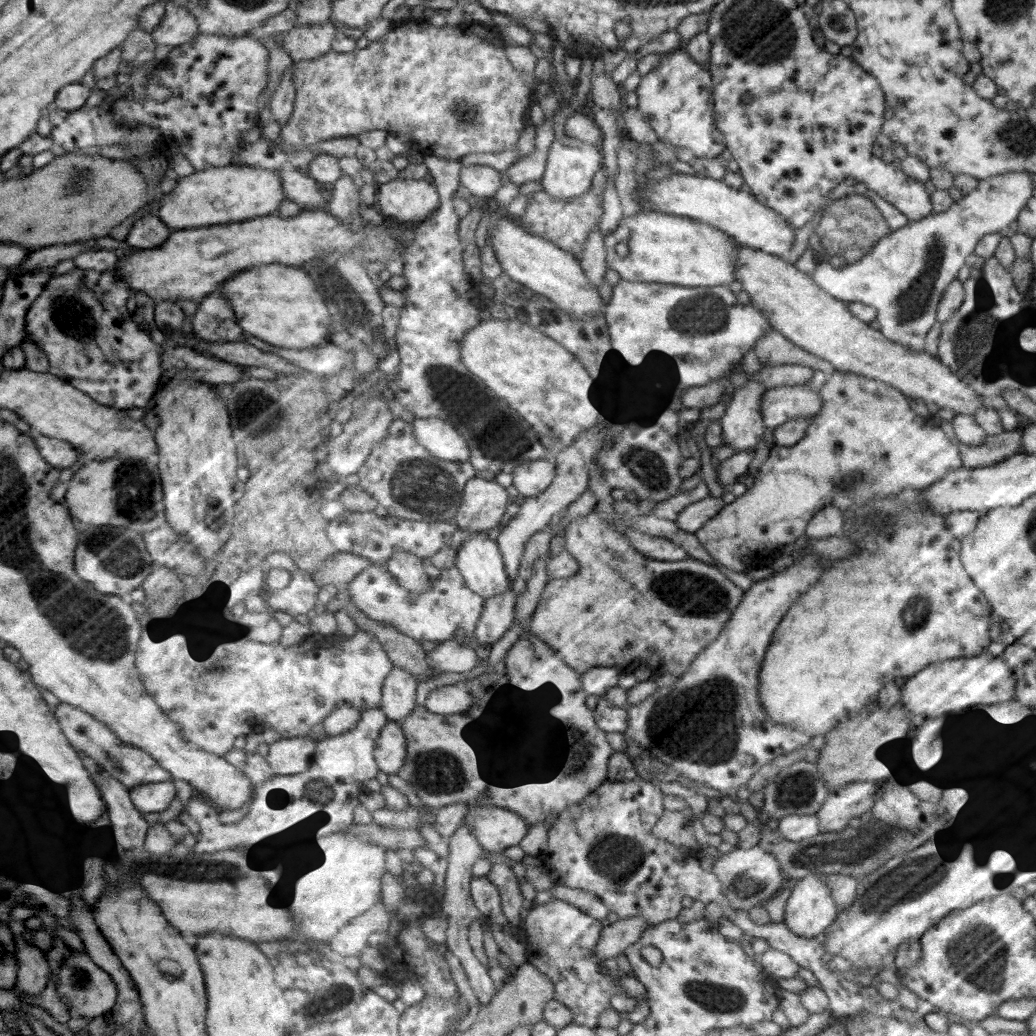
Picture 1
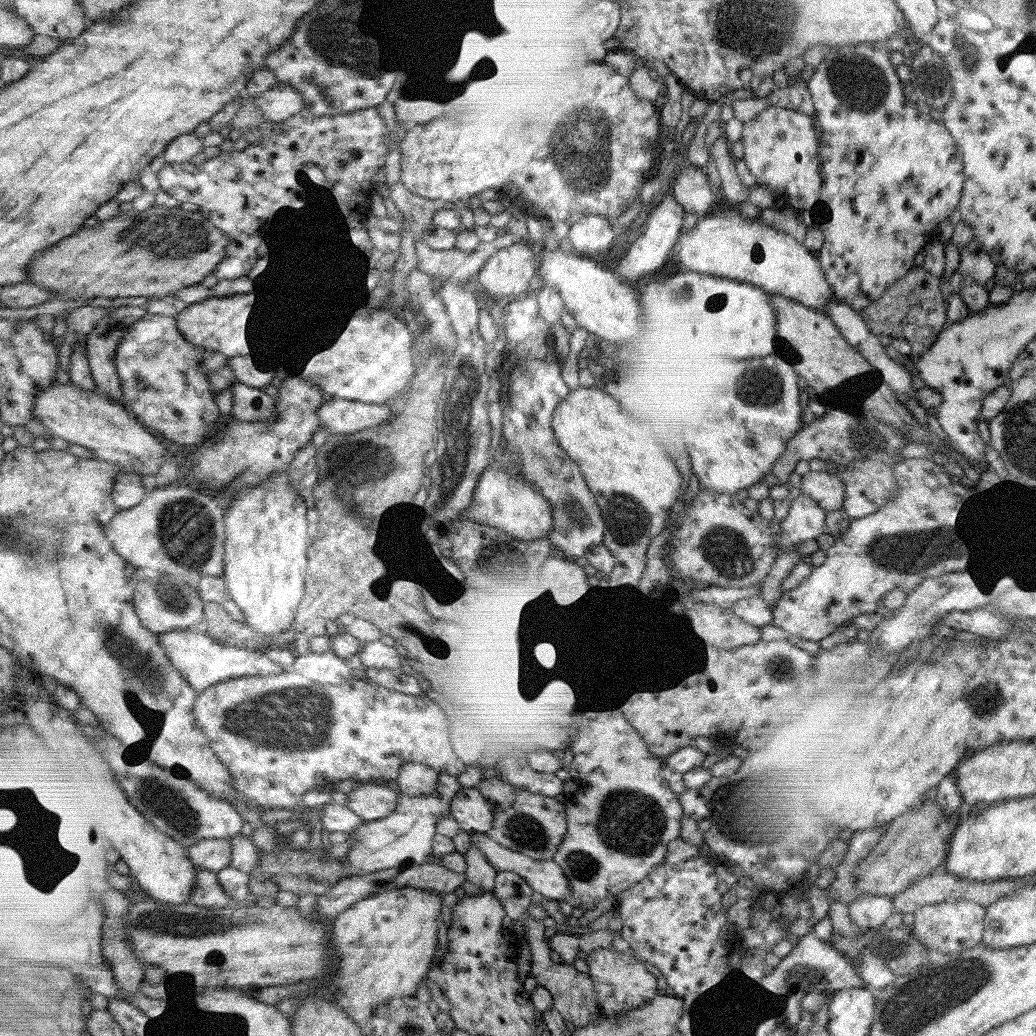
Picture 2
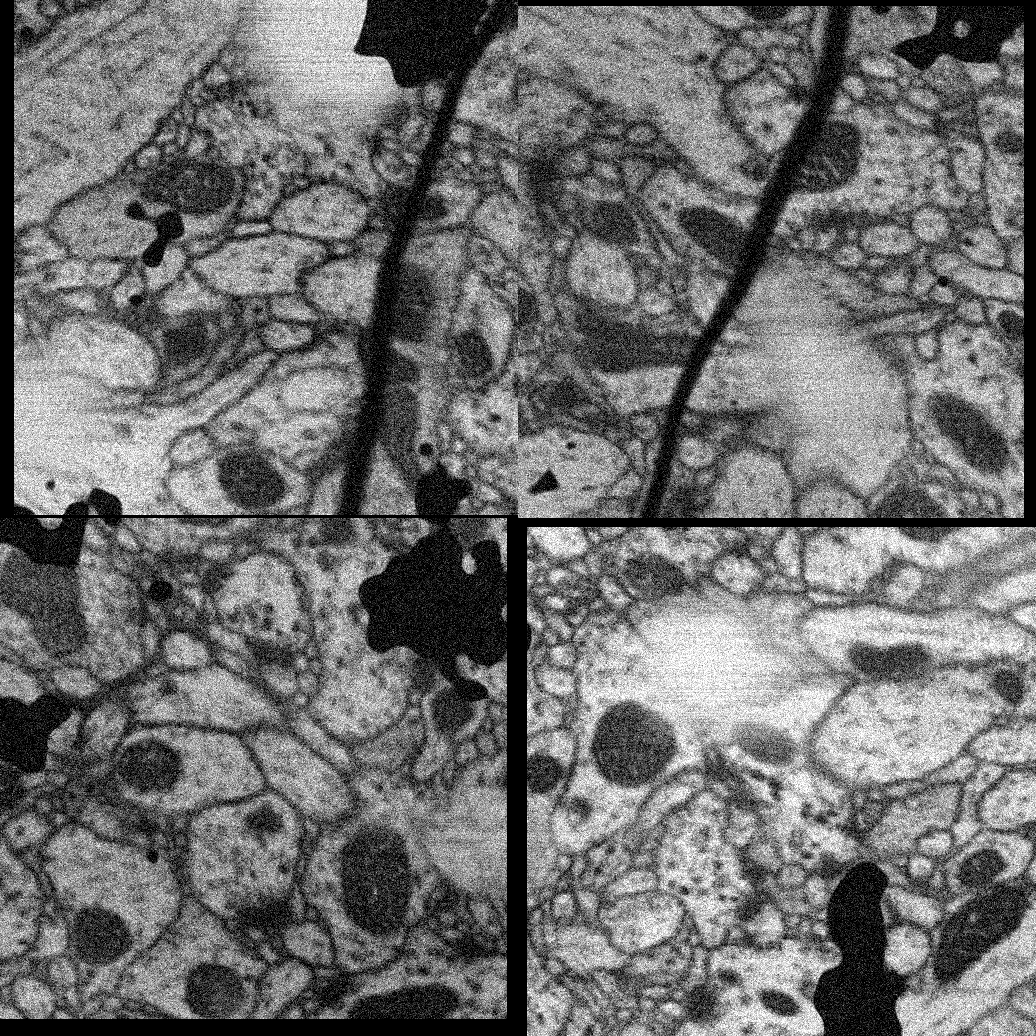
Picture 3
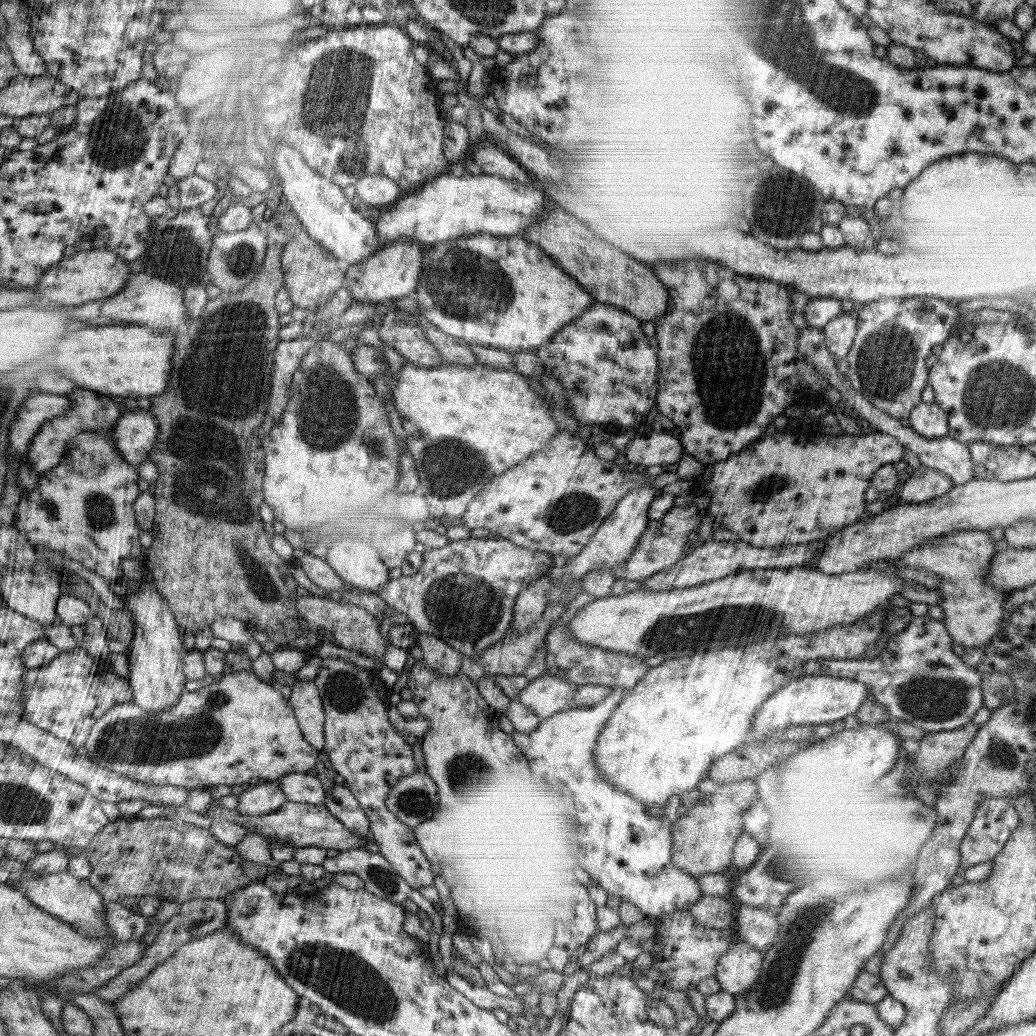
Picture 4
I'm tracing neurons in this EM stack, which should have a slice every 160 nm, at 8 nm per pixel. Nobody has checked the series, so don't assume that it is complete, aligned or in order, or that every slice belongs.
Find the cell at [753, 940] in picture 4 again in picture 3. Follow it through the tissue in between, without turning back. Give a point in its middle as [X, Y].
[913, 905]

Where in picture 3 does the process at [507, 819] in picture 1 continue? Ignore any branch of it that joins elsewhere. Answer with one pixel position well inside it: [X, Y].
[956, 270]

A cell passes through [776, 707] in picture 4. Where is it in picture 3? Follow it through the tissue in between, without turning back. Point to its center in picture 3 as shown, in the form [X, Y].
[1025, 741]

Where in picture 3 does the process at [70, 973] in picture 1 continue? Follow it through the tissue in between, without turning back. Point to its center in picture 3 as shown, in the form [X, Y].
[698, 454]

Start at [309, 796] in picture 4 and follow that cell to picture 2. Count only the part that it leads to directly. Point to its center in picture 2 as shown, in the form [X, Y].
[419, 780]

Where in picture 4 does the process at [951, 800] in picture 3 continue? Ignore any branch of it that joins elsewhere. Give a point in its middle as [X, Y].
[703, 842]

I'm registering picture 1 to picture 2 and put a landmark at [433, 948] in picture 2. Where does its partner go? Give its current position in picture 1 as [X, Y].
[354, 911]

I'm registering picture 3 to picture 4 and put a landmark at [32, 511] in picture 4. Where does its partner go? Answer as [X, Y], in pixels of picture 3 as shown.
[224, 425]

